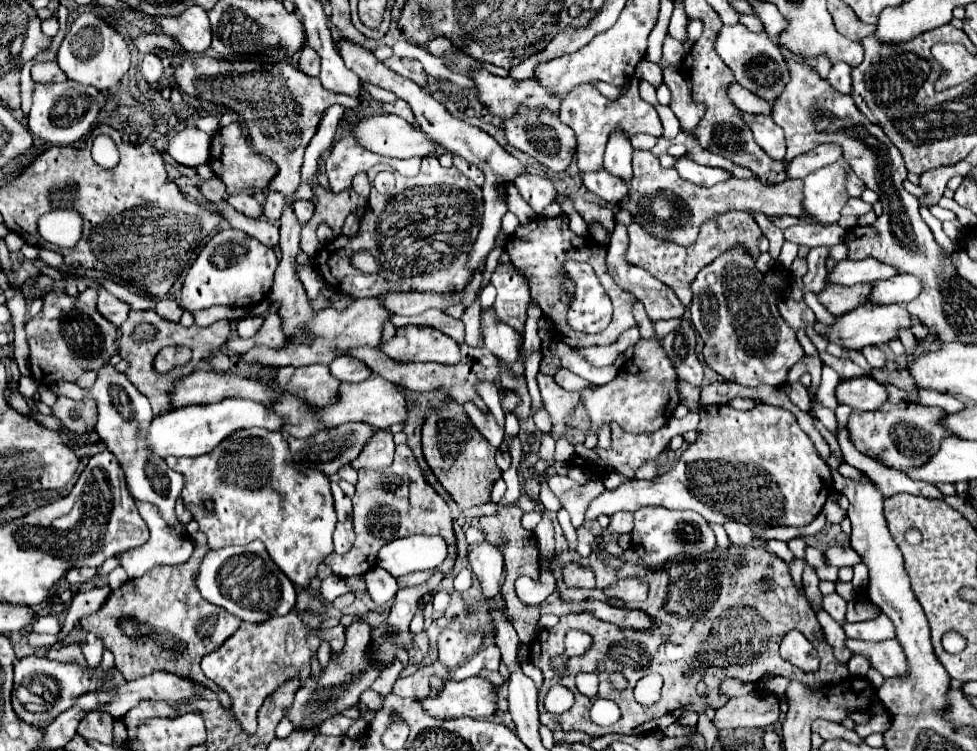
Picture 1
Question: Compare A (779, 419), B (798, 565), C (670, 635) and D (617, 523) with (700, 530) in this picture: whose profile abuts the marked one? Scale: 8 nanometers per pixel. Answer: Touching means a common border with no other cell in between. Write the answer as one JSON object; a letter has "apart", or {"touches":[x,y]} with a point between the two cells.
{"A":{"touches":[674,509]},"B":"apart","C":{"touches":[675,560]},"D":{"touches":[632,523]}}

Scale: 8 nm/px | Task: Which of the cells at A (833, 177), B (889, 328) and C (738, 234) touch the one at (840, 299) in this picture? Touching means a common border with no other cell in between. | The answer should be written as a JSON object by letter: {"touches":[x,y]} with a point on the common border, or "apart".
{"A":"apart","B":{"touches":[853,309]},"C":"apart"}

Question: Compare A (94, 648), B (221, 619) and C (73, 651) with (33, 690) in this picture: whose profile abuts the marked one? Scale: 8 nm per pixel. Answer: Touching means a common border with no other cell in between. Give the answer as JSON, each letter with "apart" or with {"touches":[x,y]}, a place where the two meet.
{"A":{"touches":[100,660]},"B":{"touches":[115,663]},"C":{"touches":[71,663]}}

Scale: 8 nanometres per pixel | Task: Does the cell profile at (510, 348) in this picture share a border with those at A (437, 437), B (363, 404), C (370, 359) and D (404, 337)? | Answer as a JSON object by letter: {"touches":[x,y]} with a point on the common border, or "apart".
{"A":"apart","B":"apart","C":{"touches":[492,354]},"D":"apart"}

